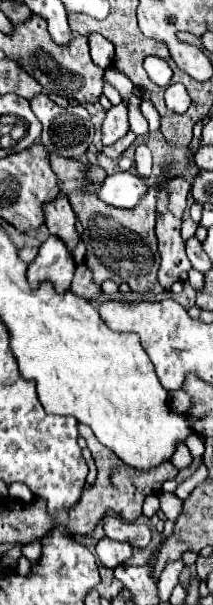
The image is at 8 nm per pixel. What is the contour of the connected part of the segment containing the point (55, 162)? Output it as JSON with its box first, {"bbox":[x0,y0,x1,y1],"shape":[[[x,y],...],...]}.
{"bbox":[50,154,190,294],"shape":[[[50,154],[50,164],[52,170],[56,172],[62,192],[68,196],[72,210],[76,212],[76,218],[80,220],[80,224],[84,226],[82,232],[82,242],[86,246],[86,266],[92,272],[94,282],[100,286],[106,280],[112,280],[116,284],[126,282],[134,292],[140,294],[160,294],[162,286],[156,280],[156,272],[158,272],[158,250],[156,250],[156,234],[154,234],[154,222],[156,222],[156,202],[158,202],[158,194],[162,190],[166,190],[168,196],[168,210],[176,216],[182,218],[182,212],[186,208],[186,196],[190,190],[190,184],[182,178],[174,178],[168,180],[166,186],[158,188],[150,188],[146,198],[142,198],[142,202],[134,208],[134,210],[122,210],[122,208],[114,208],[104,204],[102,200],[96,198],[96,194],[82,194],[82,186],[84,182],[84,164],[80,160],[74,158],[62,158],[56,154]]]}

